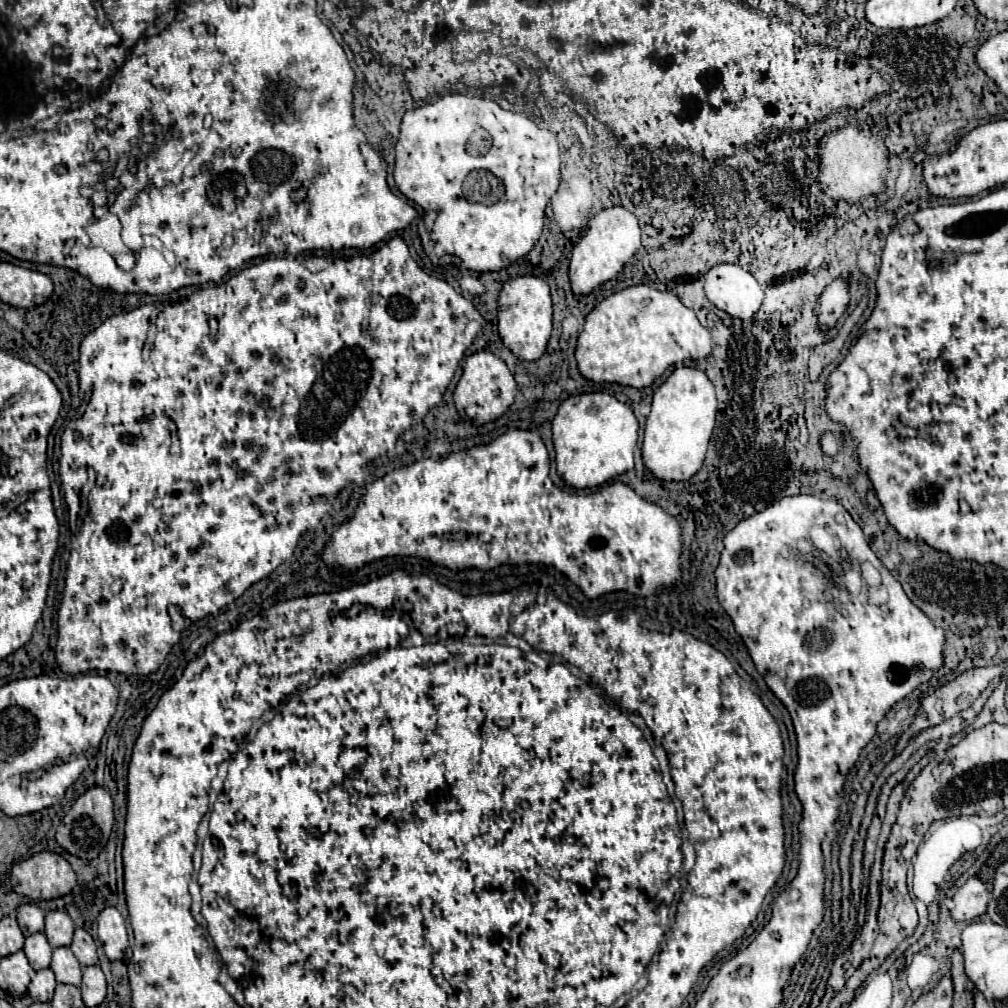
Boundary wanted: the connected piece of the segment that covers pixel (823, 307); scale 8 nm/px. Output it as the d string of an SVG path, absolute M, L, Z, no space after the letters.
M838 278L834 280L826 290L824 294L820 296L820 302L818 302L818 322L820 322L820 328L822 330L828 330L836 324L836 320L842 316L844 308L848 306L848 284L846 280Z

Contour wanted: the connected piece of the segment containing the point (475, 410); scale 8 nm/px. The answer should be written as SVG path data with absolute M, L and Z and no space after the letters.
M480 350L480 352L474 352L466 360L462 378L458 380L456 390L454 390L454 404L456 404L458 414L464 414L476 424L494 422L512 406L514 398L516 398L514 376L510 374L506 364L498 356L494 356L488 350Z

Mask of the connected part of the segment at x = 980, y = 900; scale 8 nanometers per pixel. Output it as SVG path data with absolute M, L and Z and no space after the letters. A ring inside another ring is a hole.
M970 878L964 886L958 888L954 894L954 908L950 910L952 918L956 922L972 922L974 918L982 916L986 912L986 904L990 900L990 892L982 884L980 878Z

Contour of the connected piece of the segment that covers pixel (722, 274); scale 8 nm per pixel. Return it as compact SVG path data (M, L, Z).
M716 264L704 276L708 300L734 318L752 318L764 300L756 278L736 264Z

